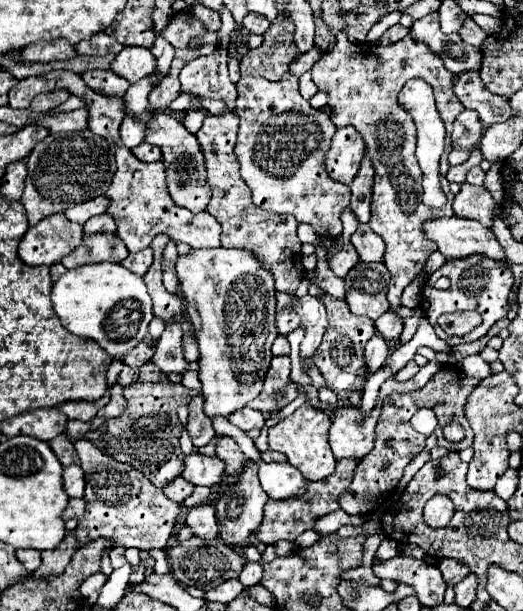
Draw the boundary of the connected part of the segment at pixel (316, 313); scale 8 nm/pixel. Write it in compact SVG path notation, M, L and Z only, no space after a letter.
M309 294L298 298L298 304L293 307L305 327L304 341L300 343L300 357L312 357L328 327L326 308L320 298Z

